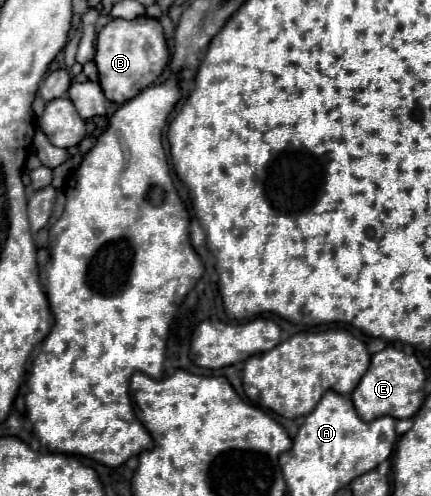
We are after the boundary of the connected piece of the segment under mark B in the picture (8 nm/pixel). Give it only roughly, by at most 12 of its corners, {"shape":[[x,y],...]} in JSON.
{"shape":[[114,18],[94,62],[110,102],[126,104],[168,64],[162,24]]}

